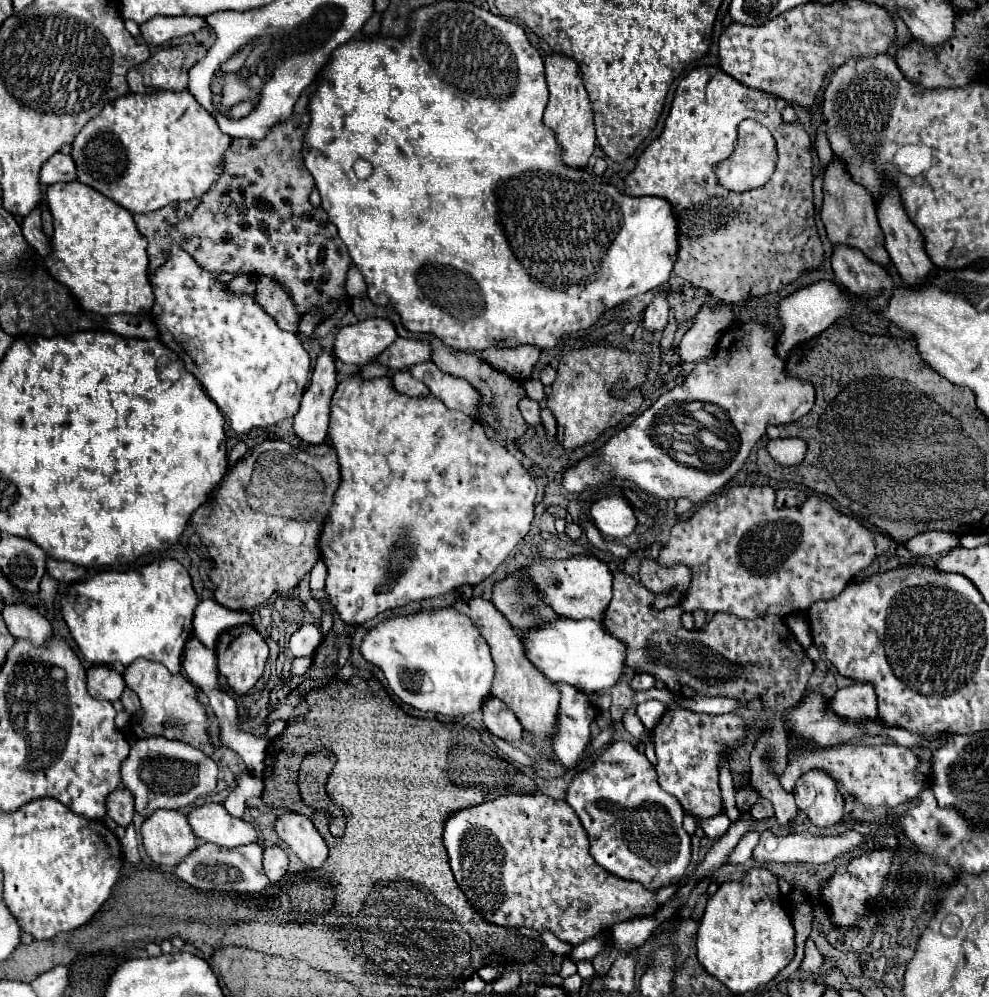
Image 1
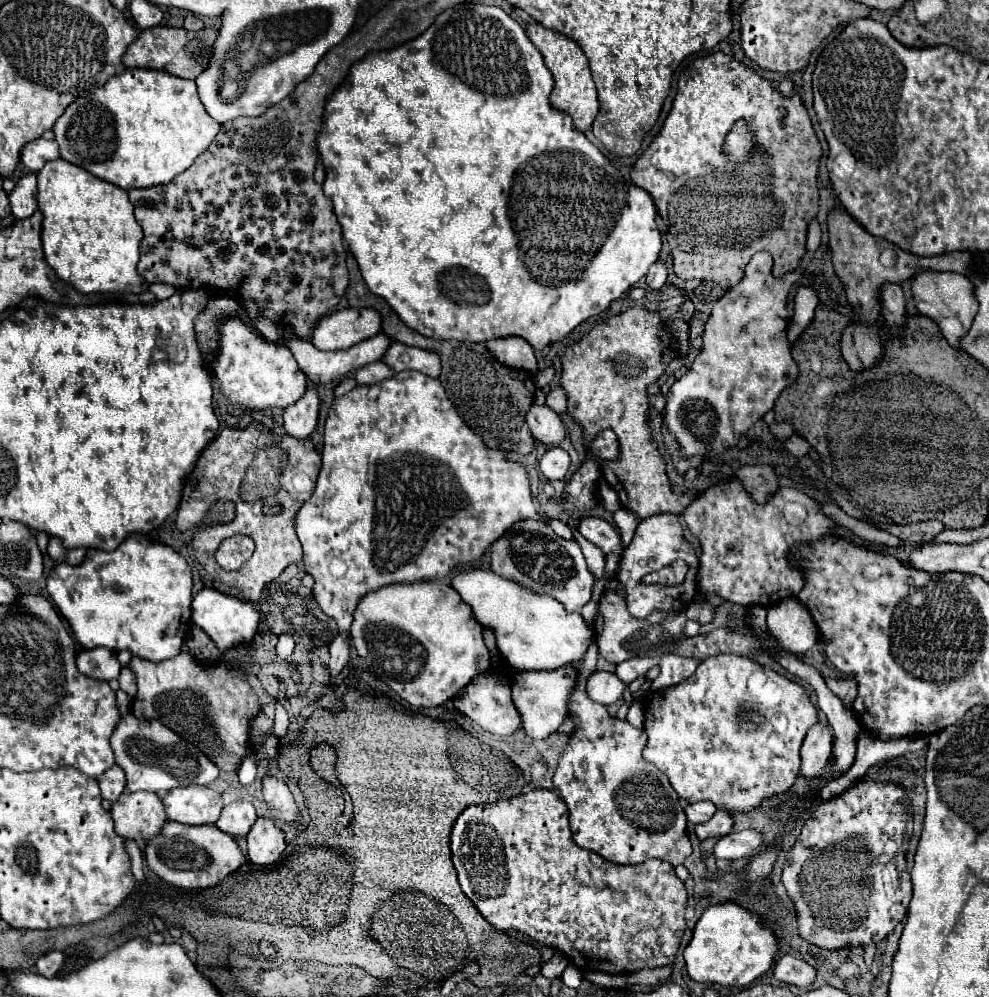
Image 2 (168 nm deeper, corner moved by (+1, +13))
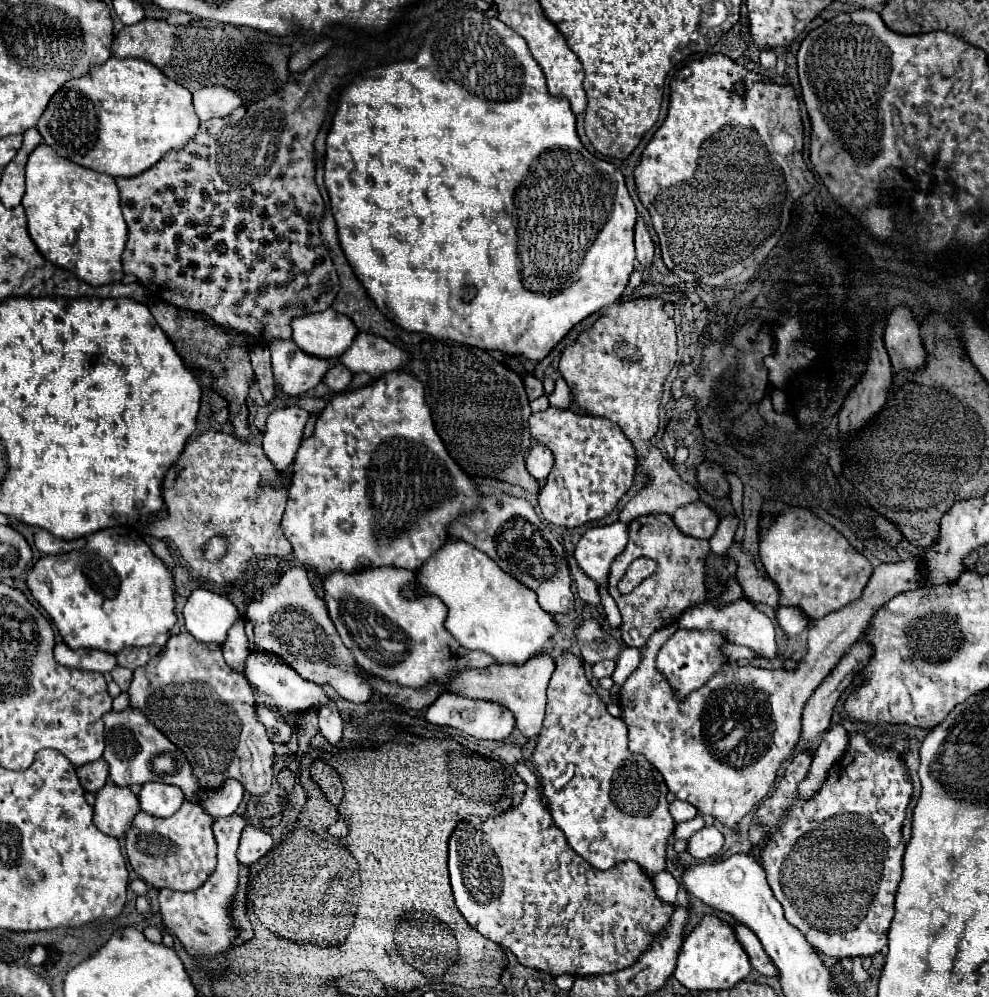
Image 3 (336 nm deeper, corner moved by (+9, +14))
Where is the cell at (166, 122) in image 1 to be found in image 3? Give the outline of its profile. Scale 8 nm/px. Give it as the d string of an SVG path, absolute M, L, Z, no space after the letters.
M110 58L106 64L92 68L86 78L64 84L64 88L52 96L36 128L58 156L112 178L132 178L150 170L170 150L182 150L196 136L200 118L192 108L190 90L164 76L156 66L136 58Z

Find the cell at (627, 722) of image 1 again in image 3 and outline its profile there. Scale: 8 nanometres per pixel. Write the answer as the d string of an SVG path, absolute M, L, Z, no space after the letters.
M626 648L622 652L622 656L618 658L618 670L614 670L614 684L624 684L628 680L628 676L638 668L642 660L642 648Z

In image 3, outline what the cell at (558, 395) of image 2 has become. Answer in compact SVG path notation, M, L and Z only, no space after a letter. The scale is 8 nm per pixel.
M558 378L556 380L556 386L554 386L554 390L552 390L552 394L548 394L548 402L550 402L550 406L554 406L554 408L570 408L570 404L572 404L572 394L570 394L570 388L568 388L568 384L562 380L562 378Z

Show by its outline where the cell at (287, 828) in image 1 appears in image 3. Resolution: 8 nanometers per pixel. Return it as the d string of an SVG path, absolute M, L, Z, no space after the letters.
M188 632L172 636L166 648L154 656L148 664L134 670L130 684L130 708L138 708L146 718L172 740L188 758L194 768L194 776L202 780L202 788L214 790L228 778L236 778L252 796L264 796L272 788L272 764L274 746L270 744L266 726L258 720L254 710L254 692L244 676L236 674L224 660L218 644L202 644Z

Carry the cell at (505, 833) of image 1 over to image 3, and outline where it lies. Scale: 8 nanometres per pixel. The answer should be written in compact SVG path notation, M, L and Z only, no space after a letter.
M526 765L515 766L517 774L526 782L527 790L522 798L522 802L516 808L506 810L500 816L492 816L492 818L480 818L480 816L468 816L464 820L458 822L458 826L454 828L452 836L450 836L450 850L448 850L448 868L450 868L450 882L452 882L452 890L454 890L454 898L456 898L456 906L462 912L462 916L486 938L490 938L492 942L496 942L502 948L512 950L520 964L530 966L530 968L538 968L550 976L558 976L558 974L572 974L572 976L594 976L594 974L608 974L608 972L616 972L622 968L632 966L650 946L652 940L670 924L672 912L674 912L674 904L662 902L656 896L652 878L642 870L640 864L636 862L621 862L608 870L596 870L590 864L584 864L586 860L582 860L566 842L566 836L562 834L562 830L556 828L550 810L542 804L538 792L534 787L537 784L535 773Z

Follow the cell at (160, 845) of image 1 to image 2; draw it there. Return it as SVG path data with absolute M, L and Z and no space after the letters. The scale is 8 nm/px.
M148 791L122 793L122 797L112 803L110 813L116 833L134 841L154 837L168 821L160 797Z

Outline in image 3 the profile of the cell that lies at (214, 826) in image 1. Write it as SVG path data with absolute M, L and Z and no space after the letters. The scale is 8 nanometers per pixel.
M162 782L144 784L138 798L140 798L140 808L156 818L174 816L178 808L186 802L186 796L178 786L170 786Z

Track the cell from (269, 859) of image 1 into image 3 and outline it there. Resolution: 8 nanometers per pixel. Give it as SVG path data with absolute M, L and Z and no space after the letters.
M246 824L240 836L240 846L238 846L238 860L246 866L252 862L260 860L268 850L272 848L272 836L264 832L262 828L256 828L254 824Z

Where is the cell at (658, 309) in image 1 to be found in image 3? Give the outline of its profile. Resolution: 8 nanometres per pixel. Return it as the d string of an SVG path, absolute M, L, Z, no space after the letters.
M642 218L636 224L636 236L634 238L636 238L636 258L638 258L638 262L644 268L650 268L652 260L654 260L654 242L652 242Z

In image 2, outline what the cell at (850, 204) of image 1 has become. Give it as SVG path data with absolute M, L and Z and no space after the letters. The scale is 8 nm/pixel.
M836 207L830 211L828 217L828 233L830 233L830 249L832 249L832 263L838 279L846 287L848 303L854 311L852 323L842 333L842 357L854 371L872 369L878 365L876 361L882 359L882 337L878 337L878 329L882 329L882 307L880 307L880 287L886 283L902 285L906 279L912 279L922 269L926 271L940 271L940 273L970 273L970 253L968 251L952 251L946 255L920 259L914 257L896 245L876 239L874 235L866 233L858 221L854 221L844 209Z

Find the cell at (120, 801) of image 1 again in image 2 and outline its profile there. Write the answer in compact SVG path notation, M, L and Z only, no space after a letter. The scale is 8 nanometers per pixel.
M112 765L110 769L106 769L106 773L102 773L102 777L98 777L96 781L100 785L102 799L108 799L108 801L116 801L122 795L126 785L126 777L118 765Z

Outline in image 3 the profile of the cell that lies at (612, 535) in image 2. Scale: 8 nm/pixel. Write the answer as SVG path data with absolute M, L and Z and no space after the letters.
M622 522L588 528L576 544L574 558L596 584L606 584L610 564L624 550L626 542L628 526Z

